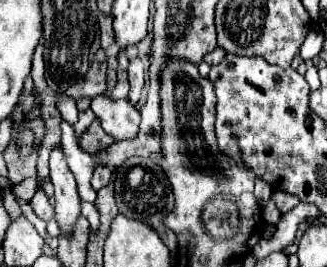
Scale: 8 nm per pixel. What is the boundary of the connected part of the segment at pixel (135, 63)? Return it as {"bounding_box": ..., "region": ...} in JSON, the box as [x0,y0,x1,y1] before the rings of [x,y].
{"bounding_box":[129,58,145,106],"region":[[[139,58],[129,60],[129,84],[131,84],[131,92],[129,92],[129,102],[135,106],[139,102],[141,90],[143,90],[143,82],[145,82],[145,72],[143,72],[143,62]]]}

